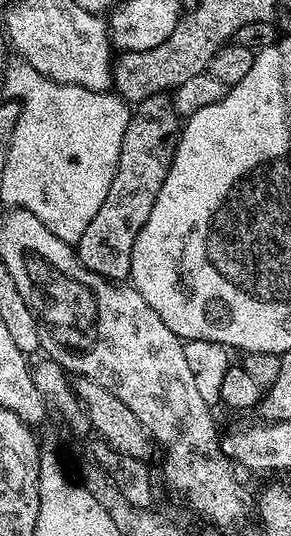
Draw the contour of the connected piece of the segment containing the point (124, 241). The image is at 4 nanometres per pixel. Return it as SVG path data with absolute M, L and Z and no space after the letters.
M170 95L150 96L134 105L129 126L125 126L125 138L121 138L121 154L113 182L109 182L109 194L105 194L101 210L93 214L93 222L85 226L77 245L79 260L89 270L116 282L130 277L133 242L137 242L141 226L149 222L149 210L153 210L153 202L157 202L157 194L175 162L180 131L181 117L175 112Z

